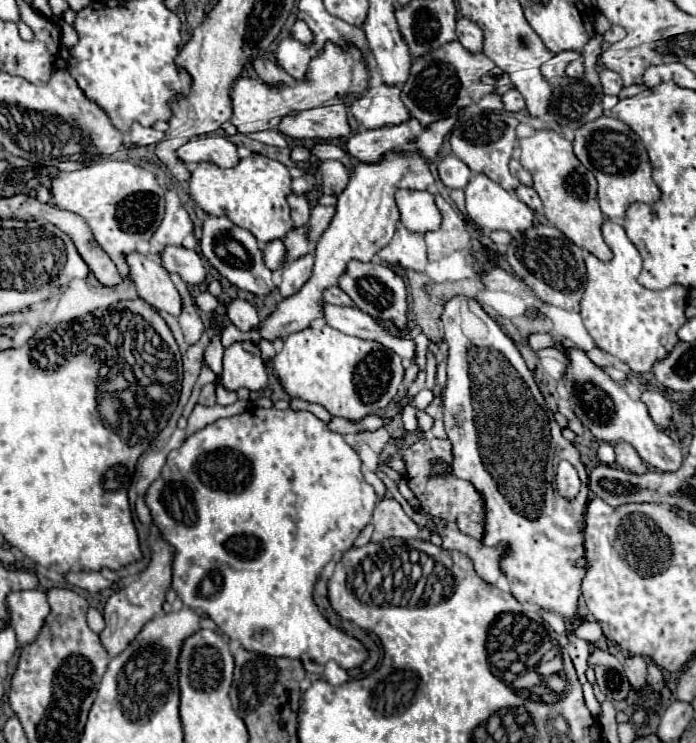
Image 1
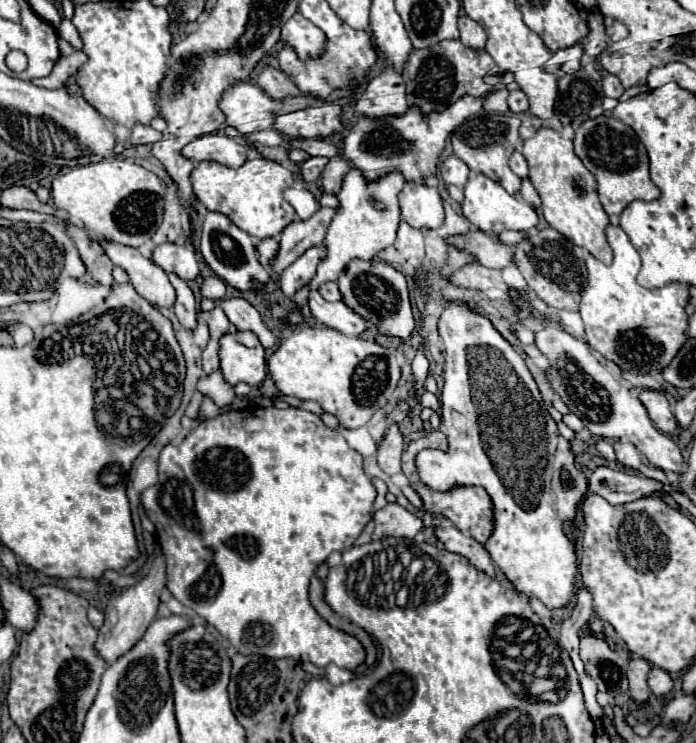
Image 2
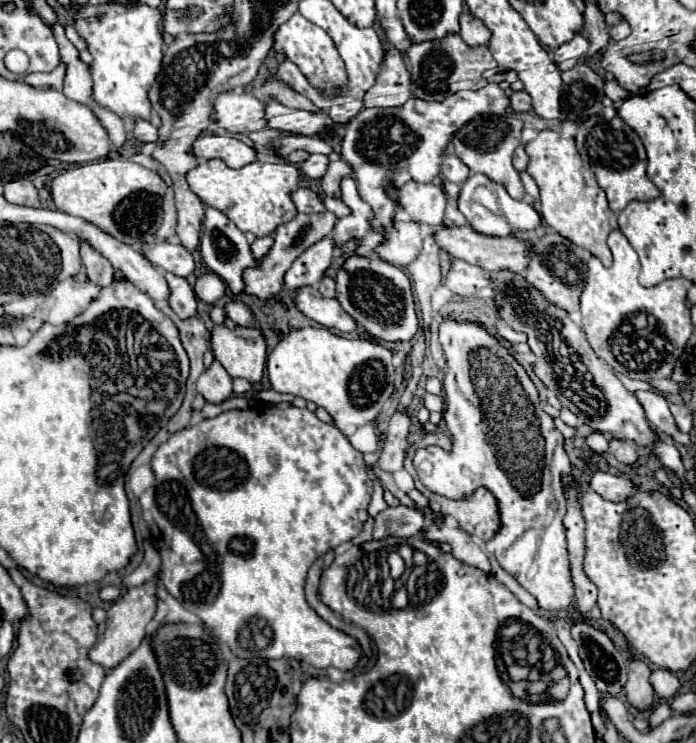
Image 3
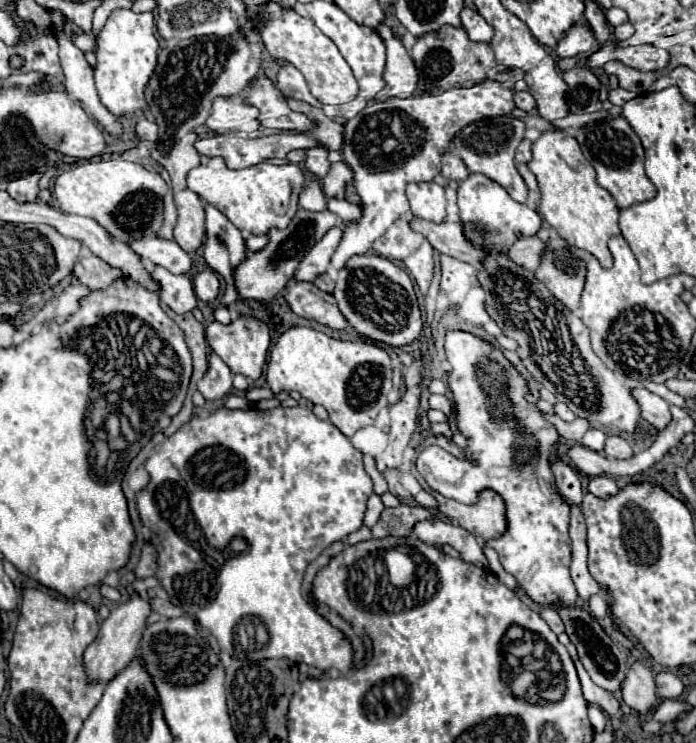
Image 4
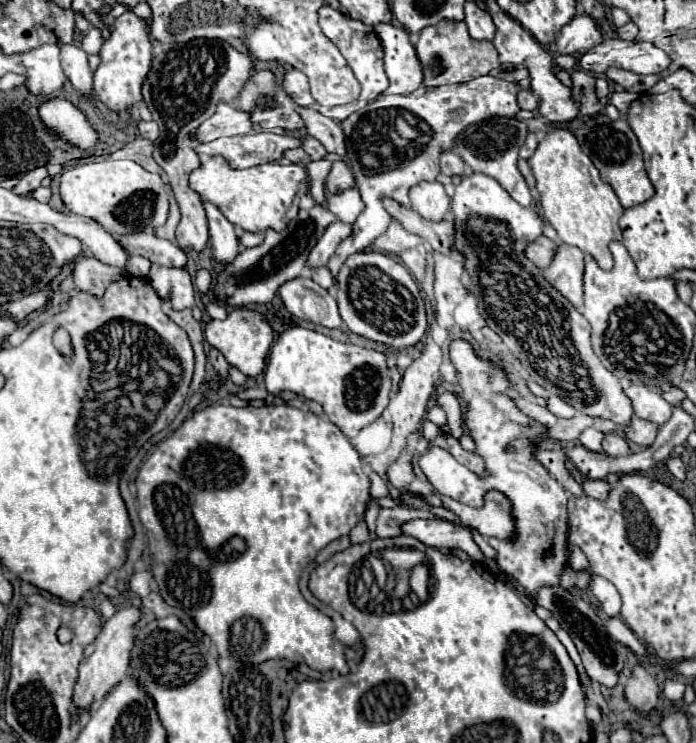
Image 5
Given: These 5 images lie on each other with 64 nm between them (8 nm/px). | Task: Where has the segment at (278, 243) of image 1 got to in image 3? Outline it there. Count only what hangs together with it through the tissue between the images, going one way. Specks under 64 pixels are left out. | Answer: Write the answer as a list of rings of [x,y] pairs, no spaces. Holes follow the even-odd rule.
[[[272,236],[256,238],[256,240],[252,242],[252,252],[254,252],[254,258],[256,258],[256,260],[264,258],[264,256],[268,254],[268,250],[272,248],[272,244],[274,244],[274,238],[272,238]]]

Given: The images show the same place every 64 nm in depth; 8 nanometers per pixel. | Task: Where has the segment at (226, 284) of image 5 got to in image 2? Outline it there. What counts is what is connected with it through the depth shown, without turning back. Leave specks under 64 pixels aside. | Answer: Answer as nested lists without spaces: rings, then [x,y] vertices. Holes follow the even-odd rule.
[[[318,208],[318,212],[314,212],[310,220],[306,220],[306,222],[296,220],[288,228],[284,228],[282,238],[280,238],[280,250],[278,250],[276,258],[272,260],[272,268],[276,270],[276,274],[272,276],[272,280],[268,284],[264,284],[264,288],[256,288],[256,290],[272,292],[276,288],[274,280],[286,266],[290,266],[308,248],[320,246],[332,216],[334,216],[334,208]]]

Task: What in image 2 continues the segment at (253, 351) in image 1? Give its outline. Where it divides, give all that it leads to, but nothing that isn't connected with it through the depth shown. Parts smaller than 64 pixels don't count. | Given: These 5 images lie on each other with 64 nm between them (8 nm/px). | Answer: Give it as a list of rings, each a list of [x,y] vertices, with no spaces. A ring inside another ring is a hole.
[[[224,334],[220,338],[220,366],[224,380],[230,386],[236,386],[238,382],[246,382],[250,386],[262,384],[266,378],[266,362],[264,348],[256,334]]]

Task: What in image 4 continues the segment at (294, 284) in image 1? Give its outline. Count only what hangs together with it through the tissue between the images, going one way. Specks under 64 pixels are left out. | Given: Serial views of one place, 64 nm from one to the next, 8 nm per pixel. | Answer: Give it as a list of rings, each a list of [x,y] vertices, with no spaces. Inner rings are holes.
[[[340,226],[332,228],[330,232],[324,234],[322,240],[318,240],[308,252],[306,256],[300,260],[294,276],[292,276],[292,282],[314,282],[320,274],[326,272],[328,264],[330,264],[330,258],[342,238],[344,230]]]

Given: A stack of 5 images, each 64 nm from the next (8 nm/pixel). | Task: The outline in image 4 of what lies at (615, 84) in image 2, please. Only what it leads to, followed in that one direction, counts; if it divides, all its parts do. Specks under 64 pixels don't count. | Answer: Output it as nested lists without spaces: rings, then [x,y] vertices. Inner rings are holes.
[[[612,88],[610,92],[608,92],[608,98],[610,98],[610,102],[612,104],[616,104],[616,106],[624,106],[628,100],[632,100],[636,94],[634,92],[628,92],[628,90],[624,90],[624,88]]]

